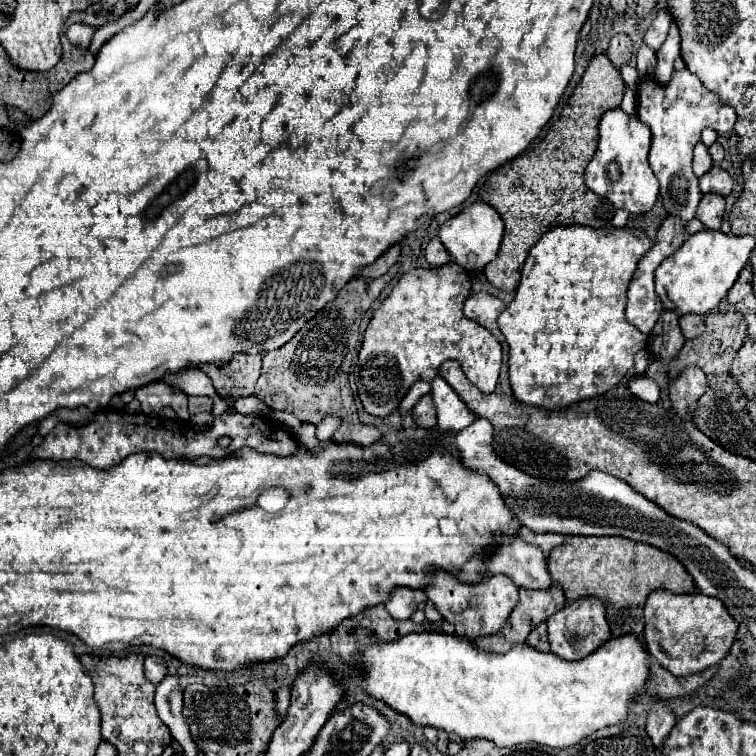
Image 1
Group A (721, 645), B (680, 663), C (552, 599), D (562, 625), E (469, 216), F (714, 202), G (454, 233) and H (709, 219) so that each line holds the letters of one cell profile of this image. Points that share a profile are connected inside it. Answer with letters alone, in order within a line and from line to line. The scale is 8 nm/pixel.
A B
C
D
E G
F H

